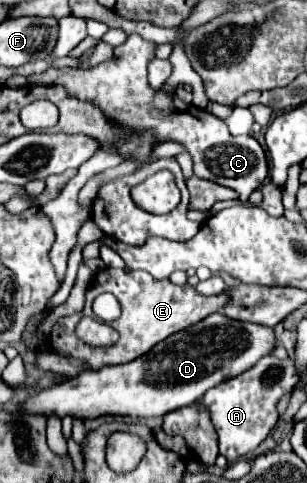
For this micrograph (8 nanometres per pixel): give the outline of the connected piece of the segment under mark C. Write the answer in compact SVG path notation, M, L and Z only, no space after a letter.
M129 34L127 42L113 50L113 58L95 68L51 68L45 74L29 76L29 82L45 86L63 84L73 96L97 102L97 106L101 106L113 122L121 122L121 126L133 126L133 130L157 130L159 142L181 142L193 158L195 176L227 186L239 194L241 202L247 202L249 194L267 178L267 160L259 142L253 136L231 136L221 118L193 104L185 104L175 92L163 92L161 88L153 90L147 80L147 66L151 60L155 60L155 44L139 34Z

